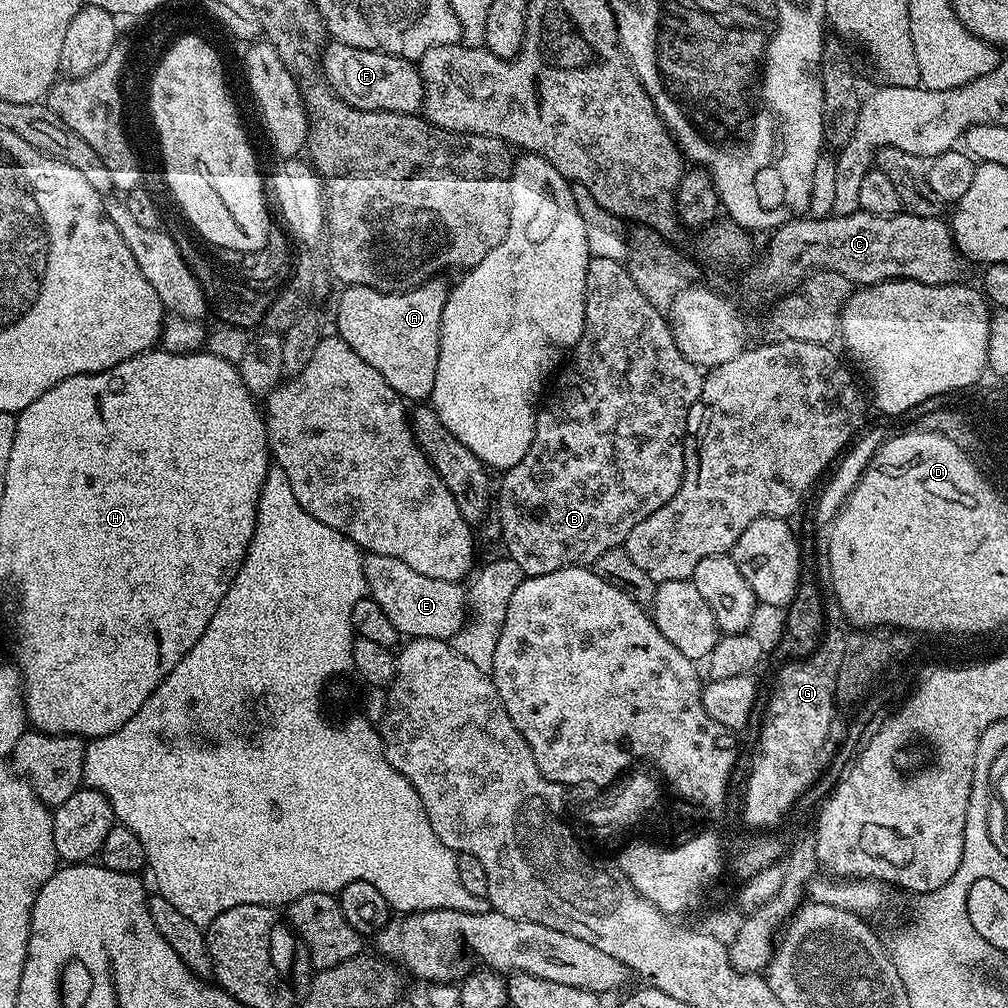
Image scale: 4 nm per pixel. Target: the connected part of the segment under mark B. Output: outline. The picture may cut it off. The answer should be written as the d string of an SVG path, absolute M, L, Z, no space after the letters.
M597 256L589 259L586 270L584 333L567 357L562 371L555 377L555 380L556 389L552 393L551 391L547 393L542 407L537 411L534 438L530 442L530 450L526 450L526 458L522 458L518 466L507 469L501 475L504 477L500 480L500 493L497 496L495 493L494 496L494 512L496 508L497 514L500 515L500 536L504 539L505 550L503 551L509 559L522 568L525 576L550 574L554 570L563 568L595 565L596 559L606 554L606 550L621 547L630 534L630 530L634 530L634 526L638 526L642 518L654 514L654 510L666 506L666 502L670 502L670 498L678 494L684 477L686 455L684 431L688 428L688 411L694 406L697 407L700 391L704 385L701 369L691 364L672 340L672 330L665 313L652 306L638 287L634 286L627 267L614 258L598 258Z

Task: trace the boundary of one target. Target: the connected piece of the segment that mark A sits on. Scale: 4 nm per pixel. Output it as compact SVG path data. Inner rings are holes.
M440 278L428 280L409 292L379 292L370 286L349 284L336 304L335 331L348 343L350 350L358 354L358 358L366 358L366 362L370 362L370 366L374 366L374 370L378 370L378 374L390 382L392 389L408 402L427 401L434 390L434 374L438 374L442 310L450 291L449 285L444 285L442 281Z

